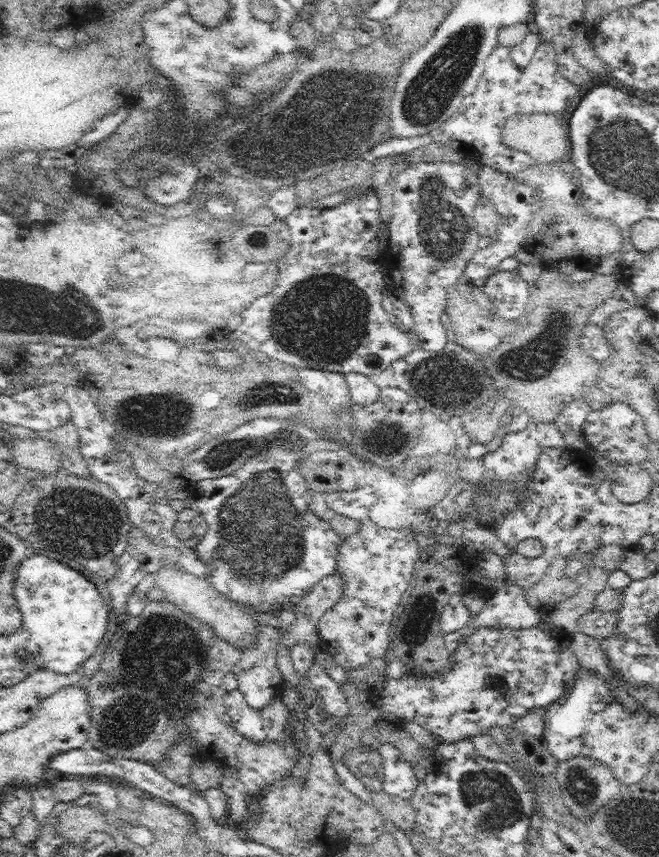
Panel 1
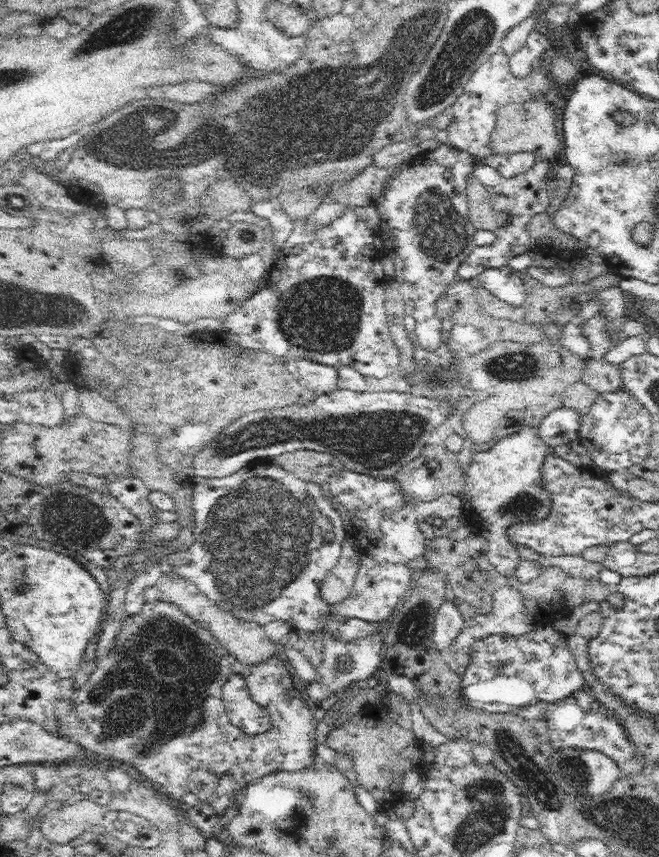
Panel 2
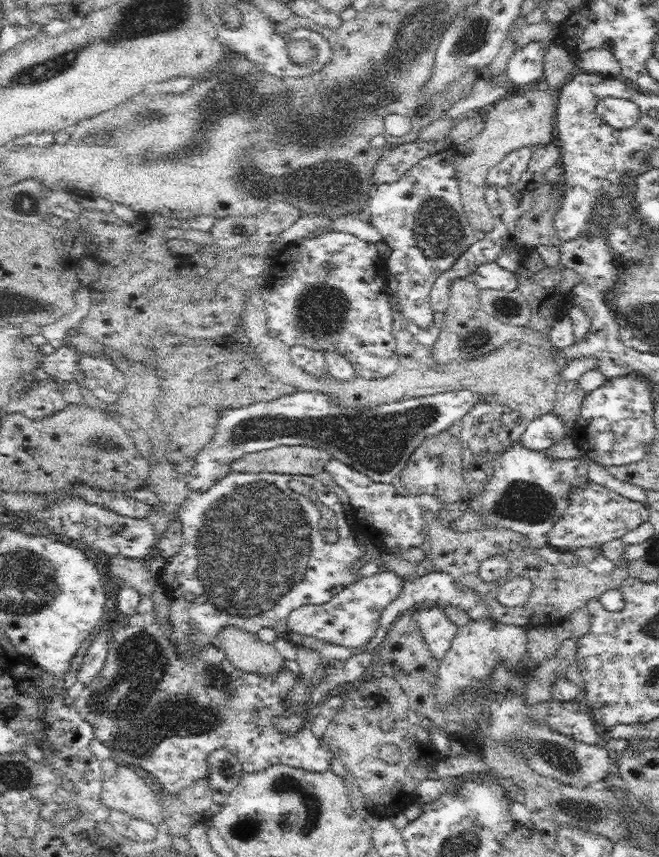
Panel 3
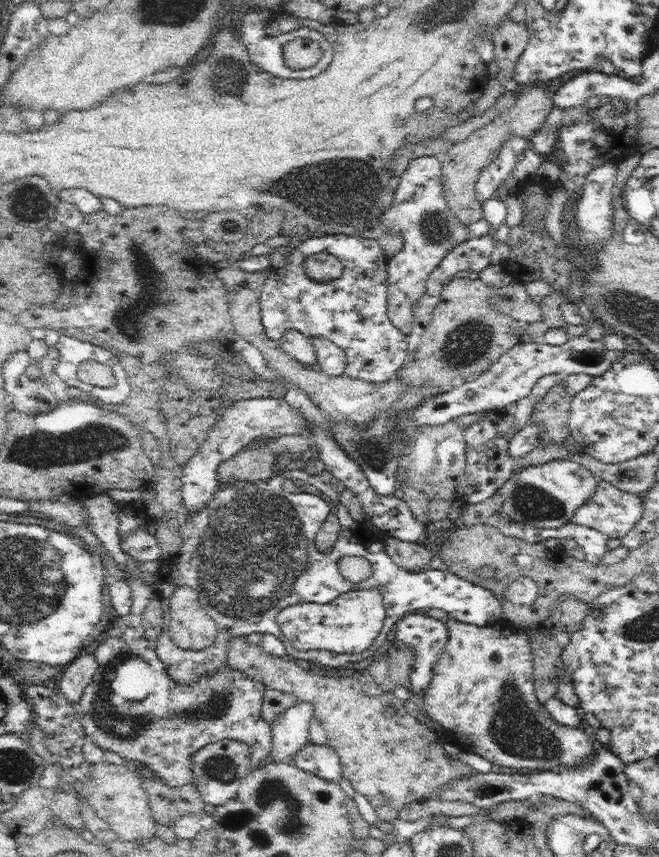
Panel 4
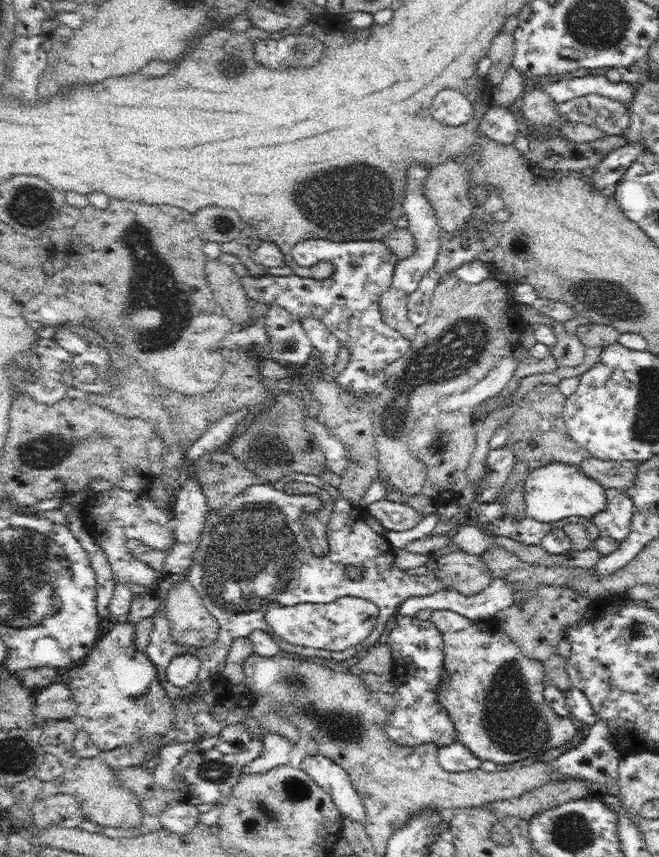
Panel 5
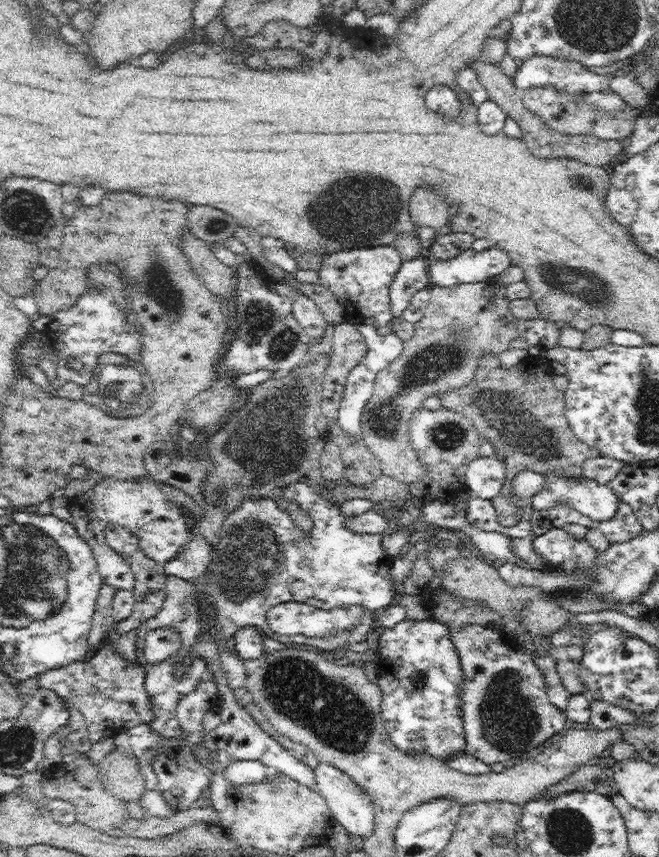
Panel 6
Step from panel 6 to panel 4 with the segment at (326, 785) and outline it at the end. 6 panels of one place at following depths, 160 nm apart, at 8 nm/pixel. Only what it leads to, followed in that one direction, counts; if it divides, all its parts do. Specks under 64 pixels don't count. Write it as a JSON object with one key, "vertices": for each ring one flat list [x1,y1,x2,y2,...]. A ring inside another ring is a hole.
{"vertices":[[308,741,308,744,294,755,292,762,303,771,314,773,324,780,338,783,343,777,339,756,326,744]]}

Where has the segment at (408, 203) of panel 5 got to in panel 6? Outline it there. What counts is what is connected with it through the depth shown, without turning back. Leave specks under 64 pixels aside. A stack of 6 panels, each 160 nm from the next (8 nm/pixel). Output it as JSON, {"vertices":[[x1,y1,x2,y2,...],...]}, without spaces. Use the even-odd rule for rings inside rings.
{"vertices":[[420,255,409,261,403,261,396,272,394,280,389,288,391,300,391,313,396,318,408,308,410,298,416,292,430,286,428,276,429,256]]}

